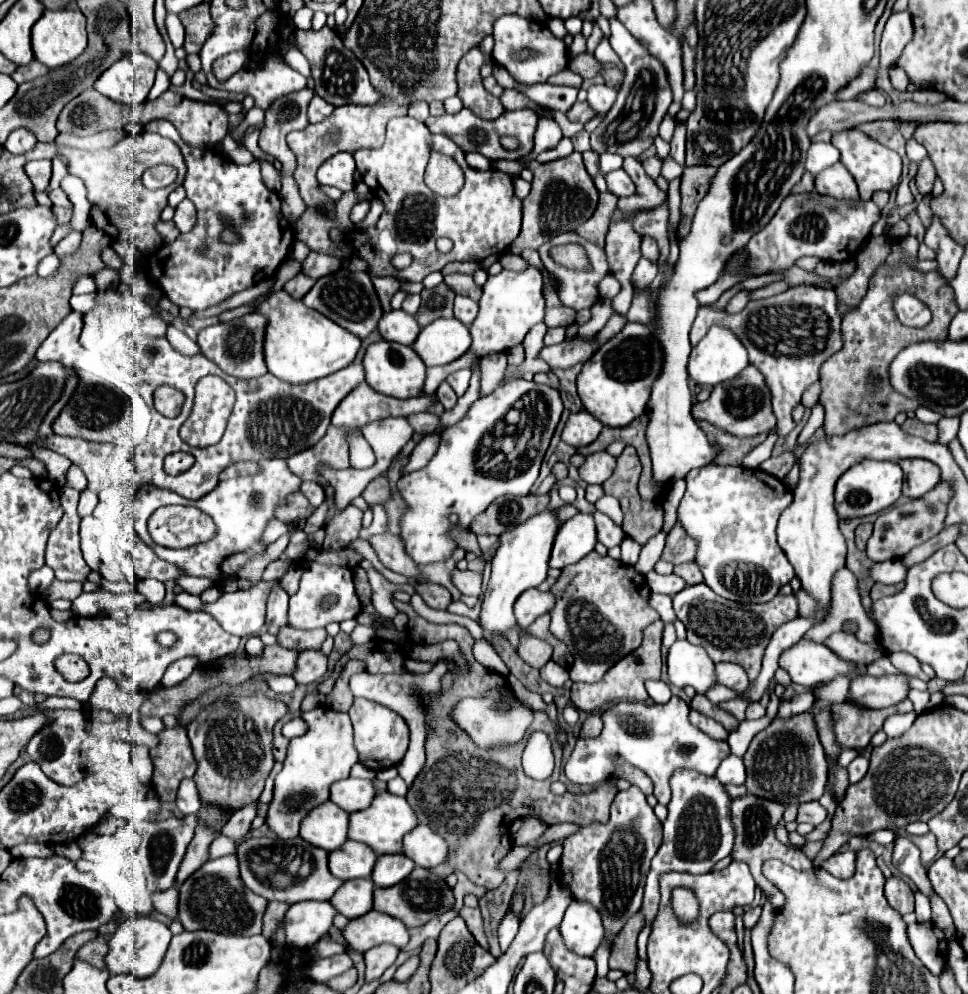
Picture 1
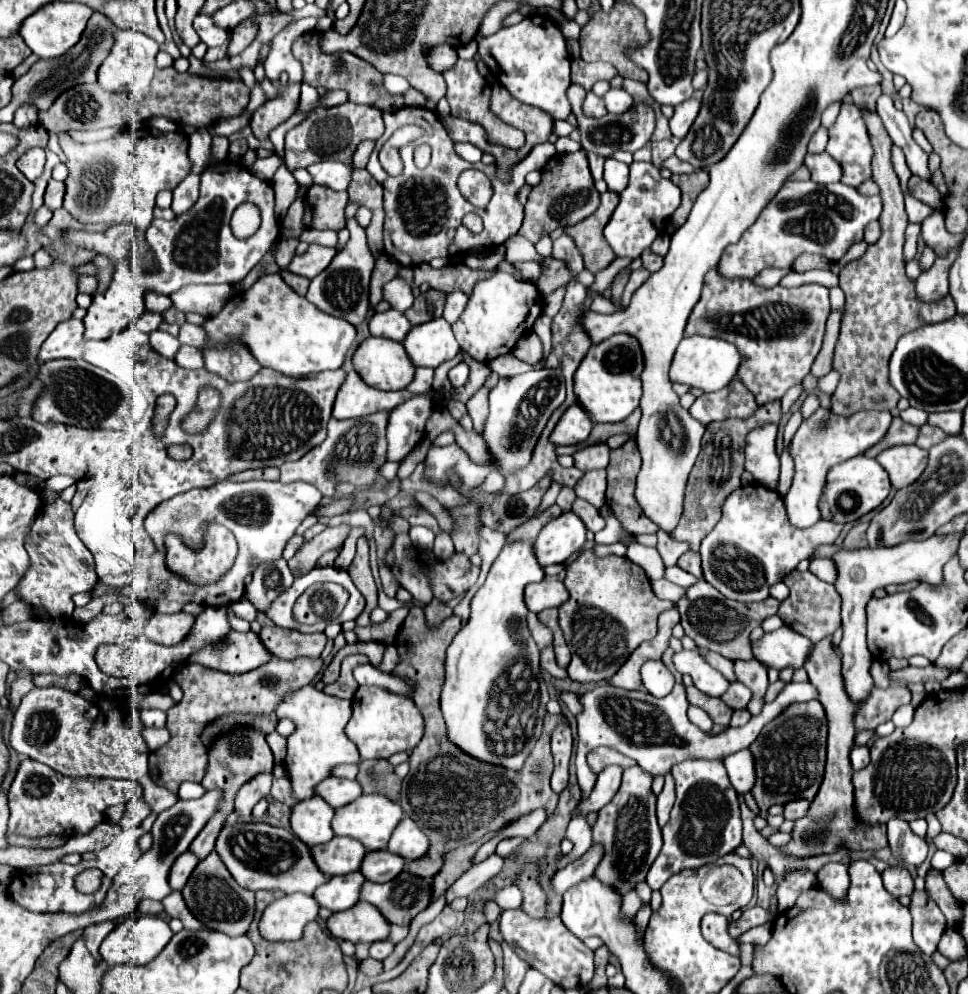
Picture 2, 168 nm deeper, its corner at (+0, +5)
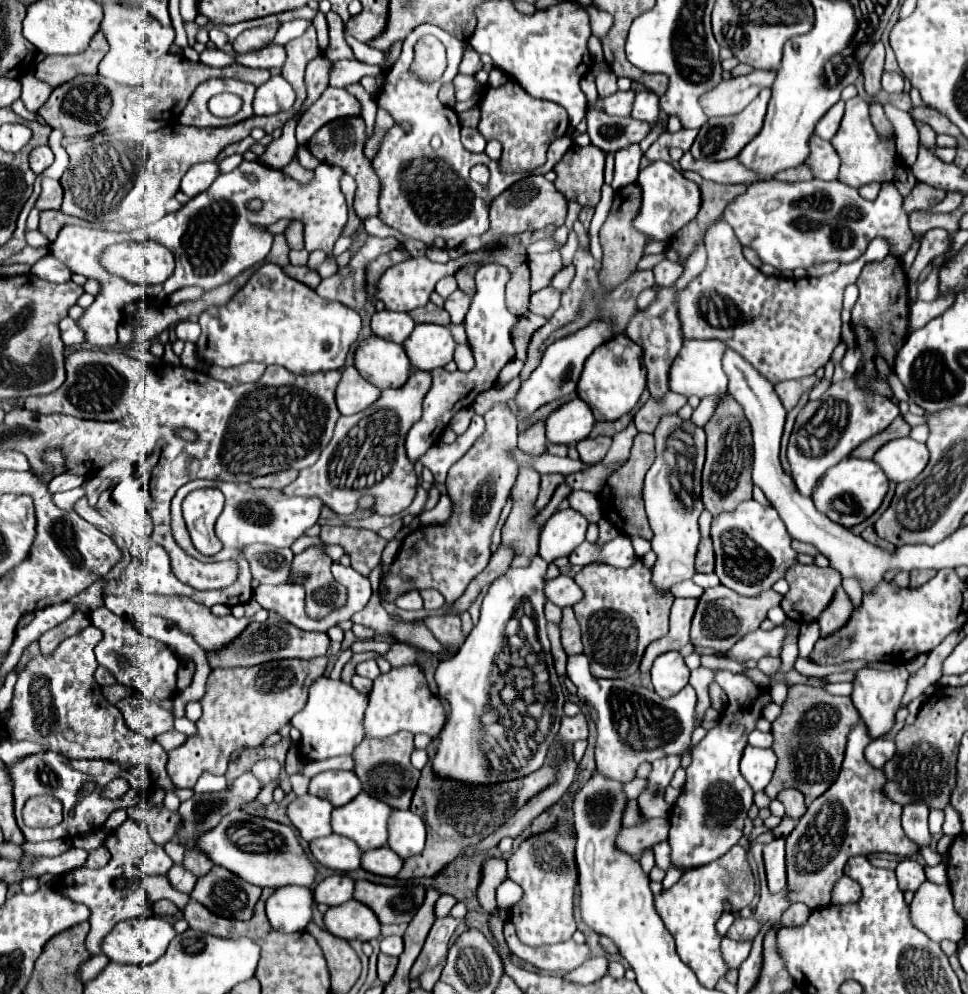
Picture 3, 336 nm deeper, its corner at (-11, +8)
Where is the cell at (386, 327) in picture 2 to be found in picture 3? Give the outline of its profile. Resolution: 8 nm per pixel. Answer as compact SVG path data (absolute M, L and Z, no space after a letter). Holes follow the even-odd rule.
M381 310L375 312L371 318L371 330L379 338L403 344L407 336L413 332L415 322L411 320L409 314L403 312L391 312L391 310Z

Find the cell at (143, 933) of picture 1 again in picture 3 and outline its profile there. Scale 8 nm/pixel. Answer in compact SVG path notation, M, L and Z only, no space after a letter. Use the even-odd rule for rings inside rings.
M141 916L133 920L121 920L115 924L115 928L109 932L109 936L103 938L101 942L101 952L111 960L111 962L121 962L121 964L151 964L159 960L169 942L175 938L175 928L171 922L159 916Z

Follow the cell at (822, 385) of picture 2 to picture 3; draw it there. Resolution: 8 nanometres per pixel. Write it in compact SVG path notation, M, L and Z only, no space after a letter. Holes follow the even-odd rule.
M849 348L845 358L843 358L843 368L849 376L853 376L859 368L859 362L861 362L861 350L859 348Z

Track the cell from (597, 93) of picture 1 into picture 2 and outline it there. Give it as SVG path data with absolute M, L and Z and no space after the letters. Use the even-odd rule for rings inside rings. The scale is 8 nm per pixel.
M614 87L608 89L602 99L604 99L604 105L606 105L608 113L624 113L634 103L634 99L624 89L614 89Z

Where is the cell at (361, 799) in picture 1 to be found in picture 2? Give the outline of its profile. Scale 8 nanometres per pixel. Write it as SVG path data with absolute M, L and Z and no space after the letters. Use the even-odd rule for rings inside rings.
M330 777L324 779L318 787L316 787L316 795L320 795L326 803L330 803L332 807L342 807L352 803L354 799L358 799L362 793L362 787L358 781L350 781L350 779L340 779L340 777Z

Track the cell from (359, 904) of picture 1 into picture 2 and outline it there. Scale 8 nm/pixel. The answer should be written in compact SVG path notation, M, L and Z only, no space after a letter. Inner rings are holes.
M360 871L332 877L328 883L314 891L314 899L320 907L330 911L346 911L360 901L360 885L364 885L364 875Z

